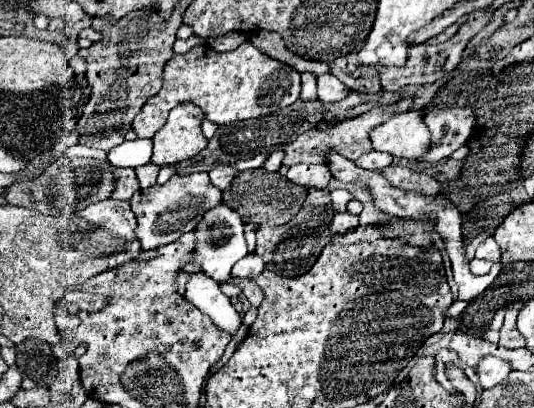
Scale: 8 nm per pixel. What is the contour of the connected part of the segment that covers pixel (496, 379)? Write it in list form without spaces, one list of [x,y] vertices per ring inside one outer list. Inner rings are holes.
[[[485,357],[477,367],[479,383],[483,389],[491,389],[493,385],[499,385],[511,371],[513,367],[507,361],[497,357]]]

